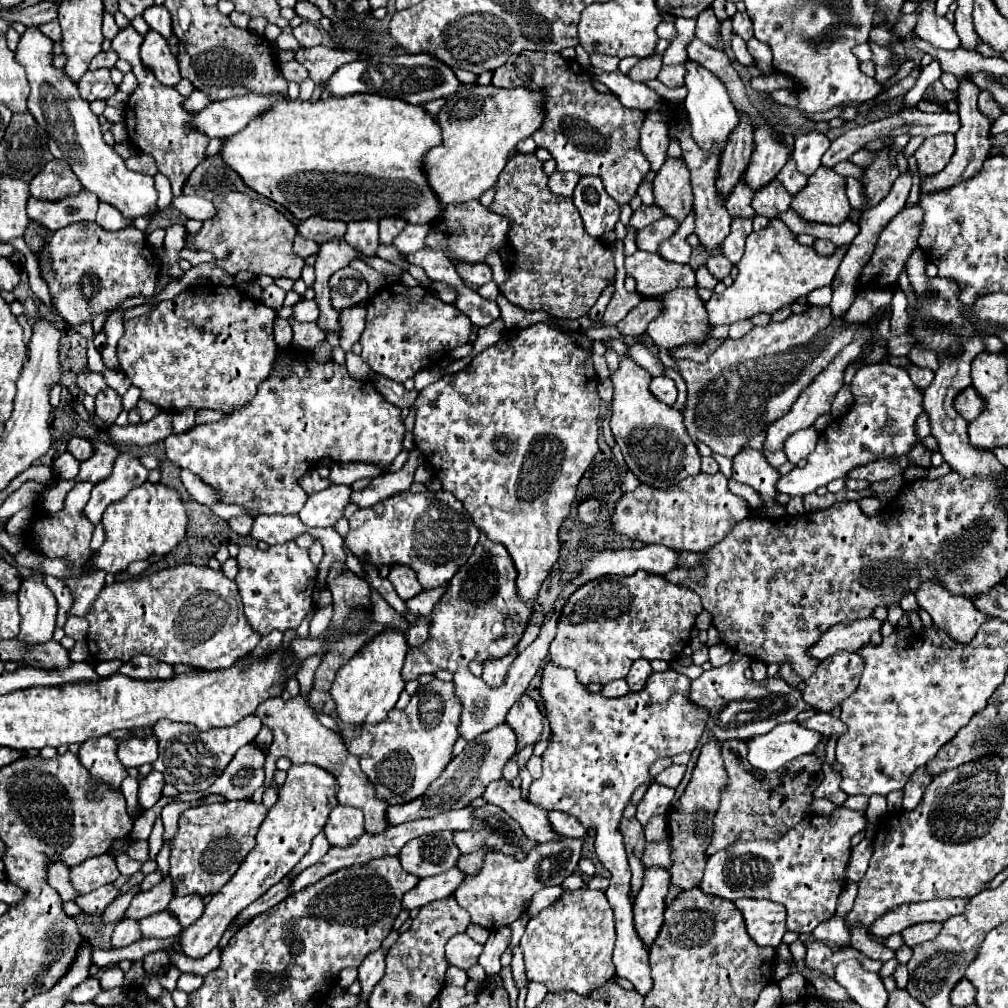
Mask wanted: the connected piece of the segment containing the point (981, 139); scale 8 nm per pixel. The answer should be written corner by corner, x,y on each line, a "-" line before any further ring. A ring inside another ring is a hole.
963,77
959,81
959,89
957,89
957,105
959,105
957,115
961,119
961,127
955,133
957,149
955,149
951,161
947,163
947,167
941,173
937,173
935,177
927,177
927,187
923,187
923,191
939,191
943,187
951,187
955,183
971,179
973,175
979,173
979,167
983,167
983,161
989,157
989,149
991,149
991,135
989,135
991,119
979,111
977,95
979,95
979,87
975,87
975,83
969,77

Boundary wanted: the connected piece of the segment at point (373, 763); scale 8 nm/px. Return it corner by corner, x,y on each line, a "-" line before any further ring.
433,679
417,687
403,711
393,709
383,723
361,727
349,751
359,757
363,773
377,787
377,795
383,797
383,801
401,805
417,799
439,777
451,761
451,751
459,737
459,711
461,701
455,695
455,683

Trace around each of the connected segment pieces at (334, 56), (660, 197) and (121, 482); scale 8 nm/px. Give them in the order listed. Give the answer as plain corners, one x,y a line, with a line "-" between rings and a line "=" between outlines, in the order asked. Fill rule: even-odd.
309,47
295,51
295,57
301,65
309,69
309,77
315,83
327,81
341,65
361,59
357,51
341,51
341,49
329,49
329,47
=
667,159
667,163
659,169
653,179
653,195
655,205
667,215
683,223
683,219
691,213
691,181
687,165
683,159
=
119,453
113,469
103,483
97,483
91,491
91,499
83,509
83,515
93,523
101,523
101,515
109,503
123,499
131,489
143,485
147,481
149,471
141,465
139,457
133,453

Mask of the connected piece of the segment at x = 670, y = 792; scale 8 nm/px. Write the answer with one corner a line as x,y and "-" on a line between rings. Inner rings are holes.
653,783
647,789
647,793
643,795
643,799
637,803
637,819
639,819
639,823
647,825
651,817
665,815
669,811
669,807
671,807
673,795
675,795
675,789

